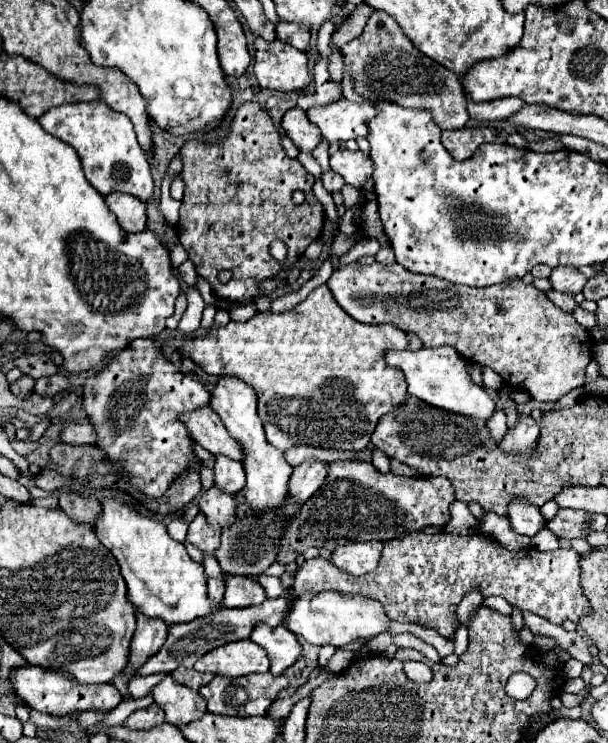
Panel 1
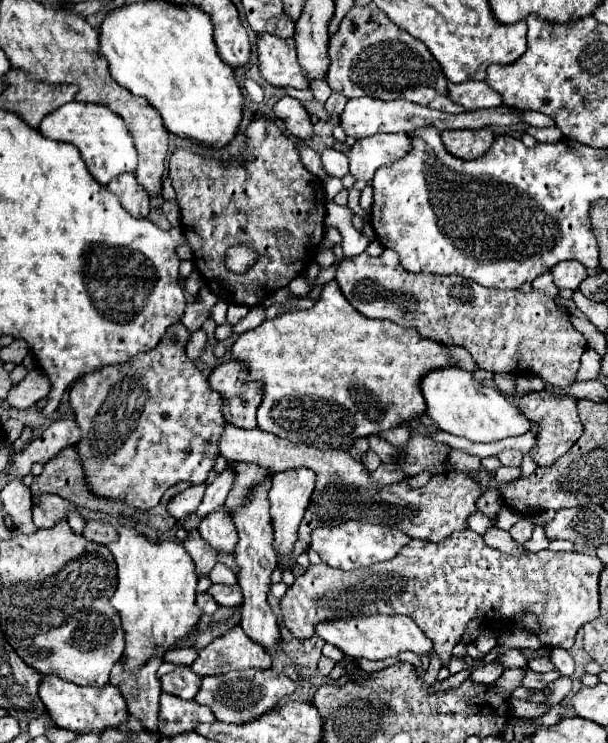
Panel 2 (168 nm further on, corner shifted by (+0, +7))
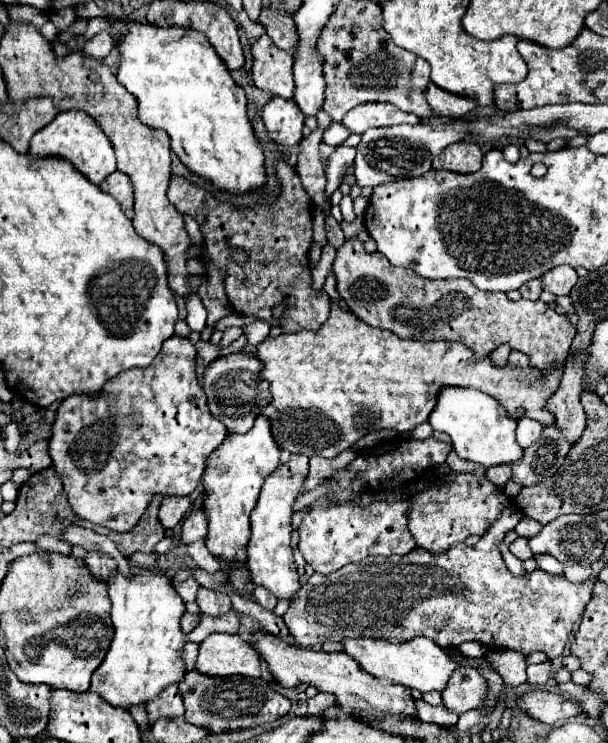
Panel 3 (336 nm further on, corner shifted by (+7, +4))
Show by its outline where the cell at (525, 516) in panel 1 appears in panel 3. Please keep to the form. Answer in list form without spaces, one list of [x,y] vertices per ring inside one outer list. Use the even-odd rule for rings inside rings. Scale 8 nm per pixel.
[[[519,536],[515,542],[509,544],[509,550],[511,550],[513,556],[517,556],[519,560],[527,560],[527,558],[533,556],[533,552],[531,552],[529,546],[527,546],[527,538],[521,538],[521,536]]]

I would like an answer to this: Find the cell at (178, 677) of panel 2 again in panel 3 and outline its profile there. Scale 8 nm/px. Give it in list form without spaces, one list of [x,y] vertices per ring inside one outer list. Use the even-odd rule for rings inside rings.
[[[177,684],[167,686],[157,698],[147,702],[147,712],[149,712],[149,724],[153,724],[159,718],[177,718],[183,716],[183,698],[177,688]]]

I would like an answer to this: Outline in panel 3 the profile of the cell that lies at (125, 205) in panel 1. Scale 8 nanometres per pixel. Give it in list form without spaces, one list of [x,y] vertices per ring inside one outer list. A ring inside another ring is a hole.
[[[113,172],[109,178],[105,178],[99,184],[99,188],[111,194],[121,204],[127,218],[133,218],[133,186],[123,172]]]

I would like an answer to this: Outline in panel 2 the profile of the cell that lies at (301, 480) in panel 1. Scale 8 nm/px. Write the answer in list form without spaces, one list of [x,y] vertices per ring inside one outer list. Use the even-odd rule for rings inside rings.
[[[306,467],[288,469],[288,471],[280,471],[272,475],[268,501],[270,501],[270,517],[272,517],[272,529],[274,529],[274,551],[276,551],[276,557],[282,561],[288,561],[292,555],[292,547],[298,539],[298,525],[310,503],[314,483],[316,483],[316,473],[308,471]]]

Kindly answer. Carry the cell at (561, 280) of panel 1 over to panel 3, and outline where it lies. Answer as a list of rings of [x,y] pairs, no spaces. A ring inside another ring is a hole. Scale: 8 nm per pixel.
[[[557,266],[549,270],[543,278],[543,290],[553,292],[555,296],[569,294],[571,288],[577,284],[577,272],[571,266]]]

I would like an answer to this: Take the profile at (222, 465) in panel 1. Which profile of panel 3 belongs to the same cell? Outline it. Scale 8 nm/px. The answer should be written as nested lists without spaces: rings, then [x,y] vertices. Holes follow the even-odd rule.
[[[203,506],[201,508],[193,508],[189,512],[189,516],[183,520],[181,542],[189,544],[189,542],[195,542],[195,540],[205,538],[205,536],[207,536],[207,516],[205,516],[205,510],[203,510]]]

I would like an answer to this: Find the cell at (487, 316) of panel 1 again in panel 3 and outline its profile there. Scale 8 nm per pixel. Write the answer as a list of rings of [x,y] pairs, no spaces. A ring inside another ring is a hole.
[[[355,238],[347,240],[337,250],[337,258],[333,262],[333,272],[337,278],[337,292],[347,302],[349,310],[357,318],[365,320],[369,326],[387,328],[405,340],[461,342],[473,352],[475,360],[479,360],[479,358],[483,360],[497,346],[509,344],[513,350],[527,354],[531,360],[531,366],[547,372],[555,364],[563,364],[567,360],[569,346],[575,338],[573,324],[563,314],[557,314],[553,308],[549,308],[541,300],[531,302],[531,300],[521,298],[517,302],[511,302],[503,292],[481,292],[481,290],[477,290],[477,286],[473,286],[469,280],[463,280],[463,278],[461,280],[427,280],[427,278],[413,274],[411,270],[391,266],[391,262],[381,252],[367,254],[363,244]]]

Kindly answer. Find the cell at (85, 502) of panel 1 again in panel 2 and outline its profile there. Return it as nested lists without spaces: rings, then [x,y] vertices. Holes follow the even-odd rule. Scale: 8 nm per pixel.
[[[88,519],[86,521],[86,527],[84,527],[84,537],[88,541],[100,543],[100,545],[108,545],[108,543],[116,541],[116,529],[112,525],[108,525],[108,523]]]

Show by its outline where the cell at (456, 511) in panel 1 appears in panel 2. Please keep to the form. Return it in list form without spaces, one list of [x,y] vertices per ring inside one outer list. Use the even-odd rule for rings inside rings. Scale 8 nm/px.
[[[476,513],[476,515],[472,515],[470,517],[470,521],[468,521],[470,525],[470,529],[472,531],[476,531],[476,533],[480,533],[480,535],[484,535],[490,527],[496,527],[496,523],[494,521],[490,521],[486,515],[482,515],[482,513]]]

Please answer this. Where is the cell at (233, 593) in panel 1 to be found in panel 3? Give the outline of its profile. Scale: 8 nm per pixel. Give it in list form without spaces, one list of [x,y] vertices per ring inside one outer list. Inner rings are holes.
[[[199,588],[197,604],[199,604],[201,614],[209,614],[209,616],[221,616],[231,610],[229,596],[223,592],[209,590],[209,588]]]

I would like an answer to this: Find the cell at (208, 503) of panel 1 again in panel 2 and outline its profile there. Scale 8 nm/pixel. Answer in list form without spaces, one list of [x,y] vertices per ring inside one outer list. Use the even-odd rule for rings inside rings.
[[[224,507],[216,509],[212,515],[202,519],[198,533],[210,547],[220,553],[232,553],[238,543],[238,533],[234,529],[232,517],[224,511]]]

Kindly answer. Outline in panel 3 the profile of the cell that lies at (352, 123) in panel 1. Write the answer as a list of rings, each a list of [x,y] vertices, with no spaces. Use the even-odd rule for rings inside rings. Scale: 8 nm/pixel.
[[[365,103],[349,110],[341,124],[351,134],[365,134],[375,126],[395,126],[395,124],[419,124],[421,118],[409,112],[401,112],[389,103]]]

